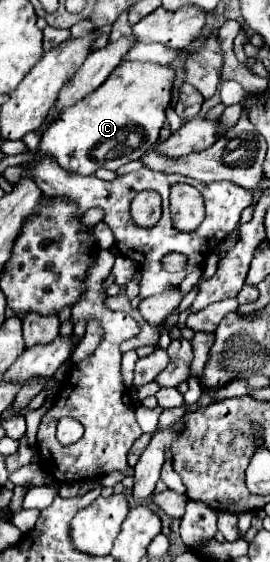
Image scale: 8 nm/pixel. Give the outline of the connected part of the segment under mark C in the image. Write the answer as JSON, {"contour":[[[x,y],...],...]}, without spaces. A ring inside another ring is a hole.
{"contour":[[[122,62],[114,72],[104,80],[100,88],[90,92],[82,102],[66,108],[58,120],[42,134],[40,148],[50,152],[68,172],[92,176],[98,168],[118,170],[120,166],[140,160],[146,152],[152,150],[152,144],[158,142],[158,132],[164,124],[164,110],[170,104],[170,86],[172,86],[174,70],[168,66],[152,64],[152,62]]]}

